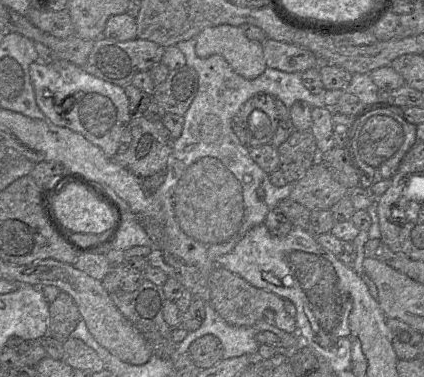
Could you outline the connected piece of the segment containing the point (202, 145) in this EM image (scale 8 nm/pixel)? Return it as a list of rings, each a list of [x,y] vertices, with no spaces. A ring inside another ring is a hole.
[[[196,37],[181,41],[175,45],[184,55],[186,65],[193,68],[198,75],[198,90],[189,108],[183,115],[184,123],[179,138],[174,139],[173,150],[170,154],[166,178],[156,190],[156,198],[162,208],[162,225],[164,228],[164,244],[162,250],[176,258],[197,267],[200,272],[209,276],[216,267],[216,260],[230,253],[240,239],[254,226],[263,224],[270,209],[290,197],[293,184],[287,183],[282,187],[274,186],[269,174],[262,170],[250,157],[250,148],[243,146],[232,130],[232,118],[242,105],[257,94],[270,95],[281,100],[290,108],[296,101],[303,101],[311,108],[325,107],[322,95],[309,92],[302,83],[301,74],[297,72],[282,72],[267,67],[255,79],[245,79],[232,70],[220,55],[200,58],[195,53]],[[257,188],[265,191],[264,200],[257,197]]]

